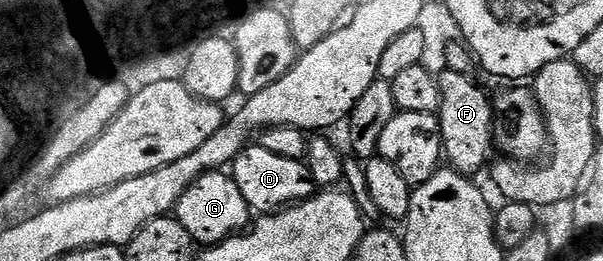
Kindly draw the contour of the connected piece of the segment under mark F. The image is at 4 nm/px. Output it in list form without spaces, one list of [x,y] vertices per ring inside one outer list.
[[[443,69],[438,72],[439,102],[438,116],[443,138],[443,154],[450,170],[459,171],[465,176],[478,176],[483,166],[486,168],[487,154],[493,151],[493,132],[497,126],[497,116],[493,106],[492,96],[486,95],[471,75],[462,75]]]

